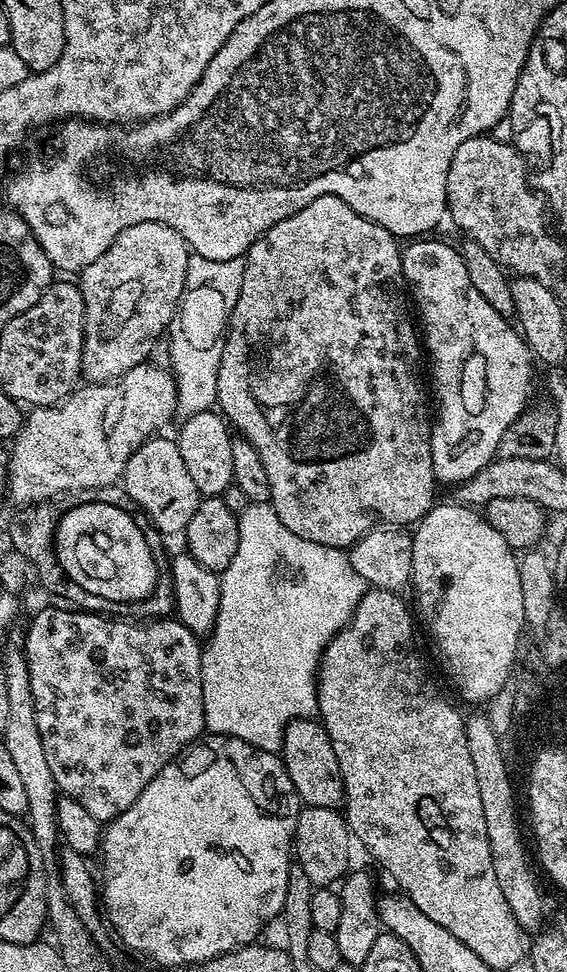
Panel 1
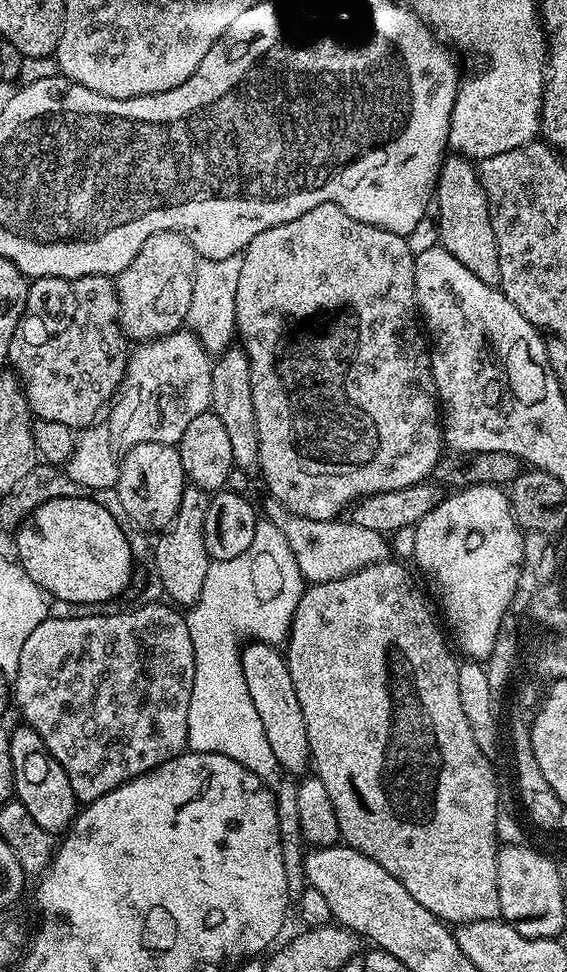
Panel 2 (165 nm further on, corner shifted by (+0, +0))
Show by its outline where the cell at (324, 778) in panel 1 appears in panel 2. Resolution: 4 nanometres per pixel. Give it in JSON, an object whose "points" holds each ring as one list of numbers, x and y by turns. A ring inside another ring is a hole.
{"points":[[248,642,240,653,240,665,250,702,254,702,254,710,258,710,262,730,266,730,266,742,270,742,270,750,274,750,277,765,285,768,289,777,303,777,309,771,312,751,306,738,306,718,302,718,298,694,294,694,294,682,290,682,285,653,272,644]]}

